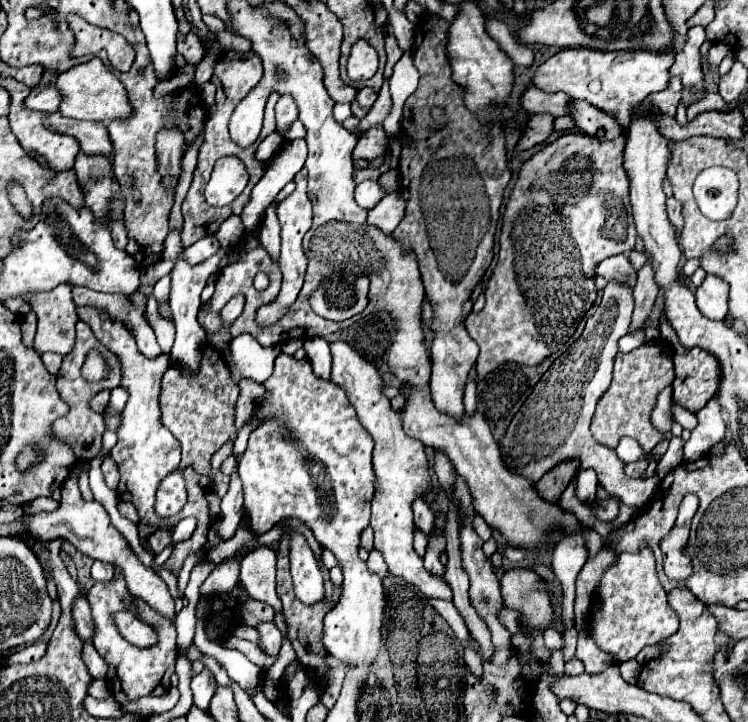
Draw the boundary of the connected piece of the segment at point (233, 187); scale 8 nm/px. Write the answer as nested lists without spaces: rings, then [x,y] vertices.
[[[236,156],[220,158],[214,164],[210,182],[206,184],[204,198],[210,206],[232,204],[248,184],[248,172]]]

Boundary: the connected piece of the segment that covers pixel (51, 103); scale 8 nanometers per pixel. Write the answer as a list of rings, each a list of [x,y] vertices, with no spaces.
[[[46,86],[46,88],[32,88],[32,92],[30,92],[30,96],[26,98],[26,106],[30,108],[30,110],[40,110],[40,112],[56,112],[58,110],[58,106],[60,106],[60,102],[62,102],[62,92],[58,92],[58,88],[50,88],[50,86]]]

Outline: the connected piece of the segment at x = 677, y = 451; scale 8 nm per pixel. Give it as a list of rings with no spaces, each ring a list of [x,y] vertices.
[[[672,438],[670,440],[668,452],[664,454],[664,458],[658,464],[658,478],[664,478],[668,472],[672,472],[676,466],[680,466],[680,462],[682,462],[682,446],[684,446],[682,438]]]

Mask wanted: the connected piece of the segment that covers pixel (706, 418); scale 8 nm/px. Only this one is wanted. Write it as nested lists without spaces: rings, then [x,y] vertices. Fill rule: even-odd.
[[[712,398],[702,410],[696,412],[698,426],[692,430],[690,440],[684,446],[684,462],[702,458],[714,444],[724,438],[726,424],[720,414],[720,404]]]

